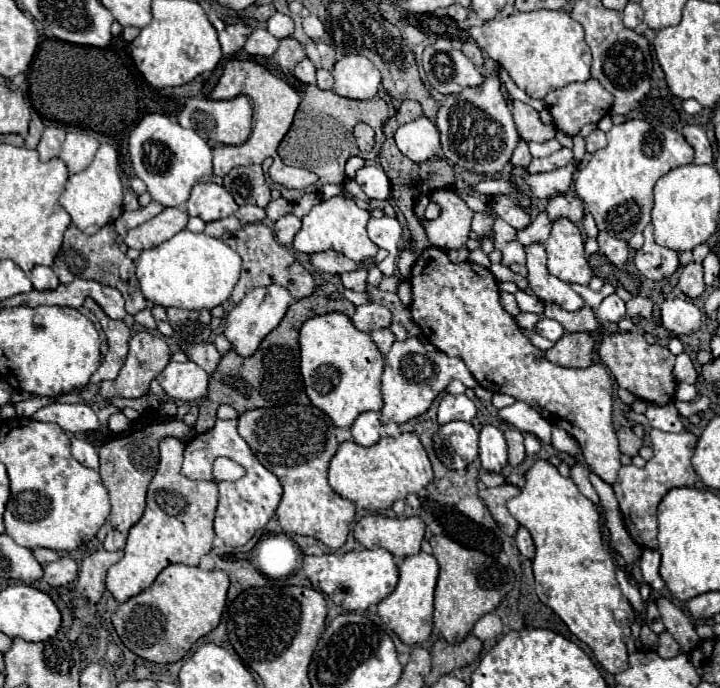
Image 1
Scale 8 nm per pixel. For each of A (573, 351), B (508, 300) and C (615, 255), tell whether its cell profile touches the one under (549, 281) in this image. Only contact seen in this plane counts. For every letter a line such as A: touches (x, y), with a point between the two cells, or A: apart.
A: apart
B: apart
C: apart

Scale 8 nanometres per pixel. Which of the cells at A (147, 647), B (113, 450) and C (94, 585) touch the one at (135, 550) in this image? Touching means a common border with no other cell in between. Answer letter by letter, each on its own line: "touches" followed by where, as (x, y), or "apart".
A: touches (156, 577)
B: touches (152, 478)
C: touches (108, 569)

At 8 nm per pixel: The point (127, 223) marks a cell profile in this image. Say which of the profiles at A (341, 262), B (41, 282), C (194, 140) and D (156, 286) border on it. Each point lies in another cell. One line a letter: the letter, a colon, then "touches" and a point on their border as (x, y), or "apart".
A: apart
B: apart
C: touches (158, 203)
D: apart

